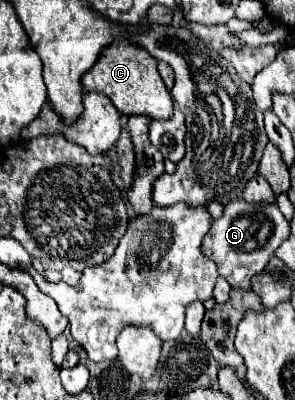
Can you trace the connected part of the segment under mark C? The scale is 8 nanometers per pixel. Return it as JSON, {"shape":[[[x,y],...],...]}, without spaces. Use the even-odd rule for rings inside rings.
{"shape":[[[116,37],[108,47],[104,47],[98,61],[80,81],[86,91],[108,95],[122,115],[148,115],[152,119],[168,119],[172,115],[172,97],[156,69],[156,59],[146,49],[128,43],[124,37]]]}

